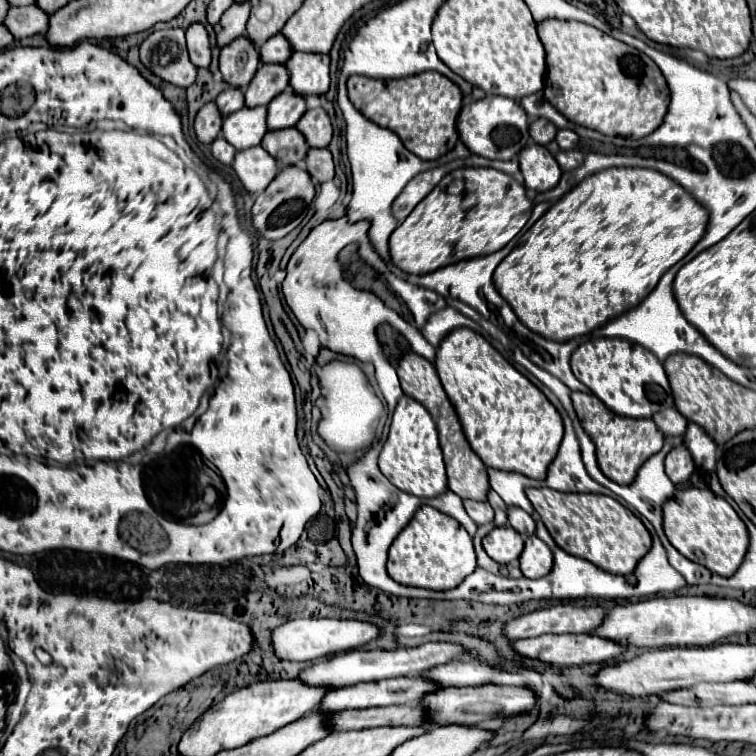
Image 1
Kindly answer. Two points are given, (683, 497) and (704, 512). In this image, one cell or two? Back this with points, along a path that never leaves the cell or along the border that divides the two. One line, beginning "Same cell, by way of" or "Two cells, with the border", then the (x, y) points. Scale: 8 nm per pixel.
Same cell, by way of (698, 498)

